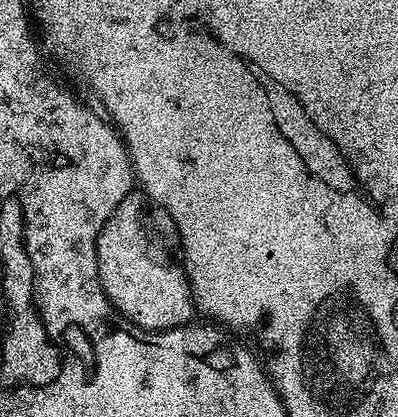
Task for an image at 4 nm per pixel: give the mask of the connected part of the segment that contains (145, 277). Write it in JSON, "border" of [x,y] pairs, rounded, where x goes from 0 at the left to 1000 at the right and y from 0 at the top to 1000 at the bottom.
{"border":[[[329,458],[304,475],[304,494],[294,494],[254,542],[241,585],[244,647],[274,724],[319,770],[369,796],[415,796],[472,775],[492,736],[467,650],[417,624],[369,568],[369,547],[359,540],[359,480],[357,458]]]}

